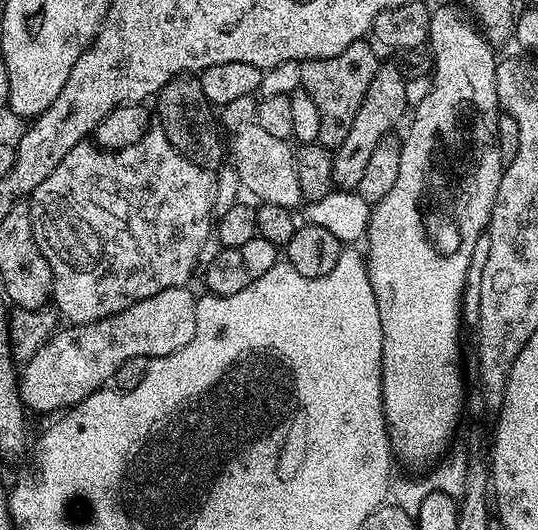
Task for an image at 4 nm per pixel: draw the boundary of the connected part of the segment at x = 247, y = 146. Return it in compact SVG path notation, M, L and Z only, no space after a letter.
M247 123L228 140L228 162L241 184L265 204L280 205L289 210L303 201L297 178L295 153L285 140L276 139L255 123Z

